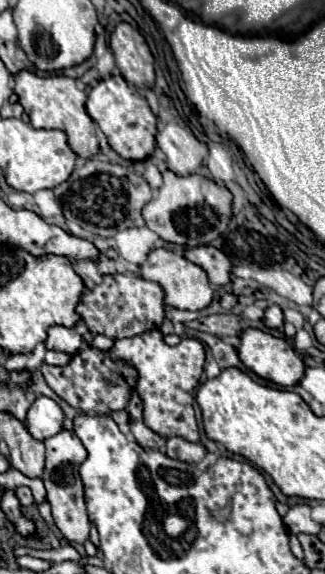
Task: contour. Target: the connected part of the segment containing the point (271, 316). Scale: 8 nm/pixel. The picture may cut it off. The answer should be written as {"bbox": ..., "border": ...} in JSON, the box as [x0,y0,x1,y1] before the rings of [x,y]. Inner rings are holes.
{"bbox":[263,305,283,329],"border":[[[269,305],[265,309],[265,315],[263,315],[263,323],[269,327],[269,329],[279,329],[283,327],[283,313],[277,305]]]}

